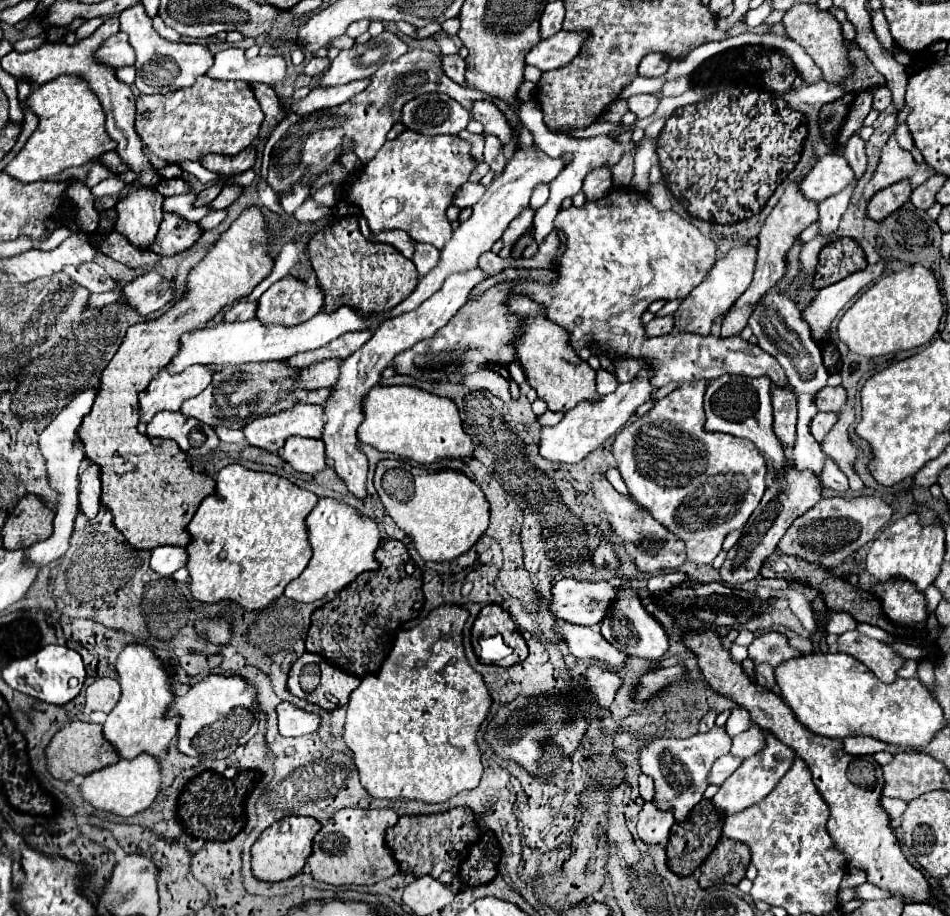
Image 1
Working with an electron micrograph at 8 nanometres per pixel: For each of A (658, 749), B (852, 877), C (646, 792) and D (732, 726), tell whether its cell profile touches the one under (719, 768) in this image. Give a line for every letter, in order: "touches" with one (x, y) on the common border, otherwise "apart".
A: touches (712, 766)
B: apart
C: apart
D: apart

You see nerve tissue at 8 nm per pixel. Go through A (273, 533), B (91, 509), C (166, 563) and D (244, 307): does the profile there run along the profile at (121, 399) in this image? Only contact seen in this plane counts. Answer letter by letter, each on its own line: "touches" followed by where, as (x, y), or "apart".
A: touches (196, 512)
B: touches (99, 480)
C: touches (167, 544)
D: touches (237, 300)

